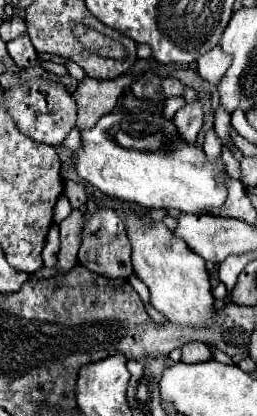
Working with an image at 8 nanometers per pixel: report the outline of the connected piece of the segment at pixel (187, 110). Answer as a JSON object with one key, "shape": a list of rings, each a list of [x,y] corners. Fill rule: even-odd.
{"shape":[[[199,100],[195,102],[187,102],[173,118],[179,134],[187,140],[193,142],[203,126],[203,104]]]}

